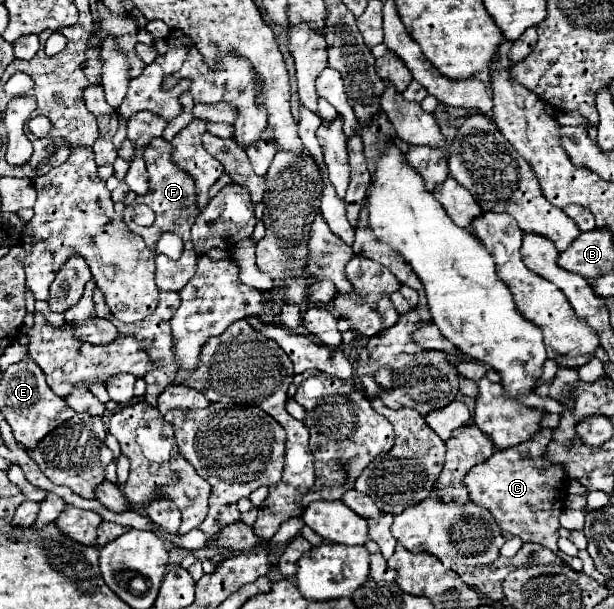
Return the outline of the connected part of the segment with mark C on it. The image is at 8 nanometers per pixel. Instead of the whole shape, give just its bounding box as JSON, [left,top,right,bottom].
[466,427,566,553]

